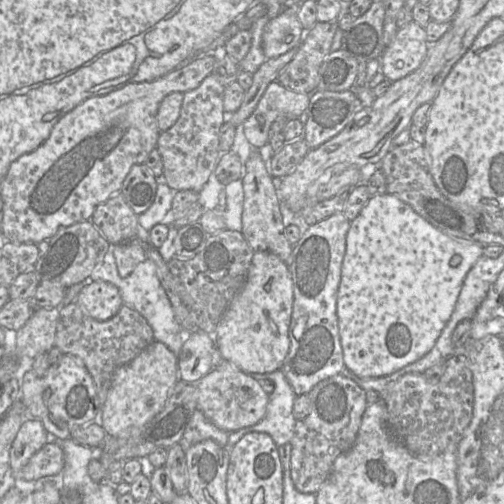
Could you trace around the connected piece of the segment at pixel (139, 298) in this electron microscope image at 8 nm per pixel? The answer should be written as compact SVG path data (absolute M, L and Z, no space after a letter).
M111 248L105 254L103 260L94 267L89 280L106 281L115 285L119 289L123 304L138 311L151 326L154 339L165 344L178 357L187 339L187 334L190 332L183 330L177 322L171 302L158 279L153 261L147 258L139 263L127 277L122 278L118 273L116 260Z

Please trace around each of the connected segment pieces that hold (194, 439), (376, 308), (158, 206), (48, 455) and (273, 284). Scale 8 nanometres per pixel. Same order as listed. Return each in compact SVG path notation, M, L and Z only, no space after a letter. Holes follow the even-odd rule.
M195 409L179 444L184 453L193 444L206 439L211 439L221 447L224 447L227 444L228 435L228 432L219 429L208 421L199 409Z
M385 193L383 195L371 196L359 215L354 220L351 220L350 228L346 235L346 250L342 262L341 280L337 293L338 328L343 361L346 368L360 378L381 377L398 371L427 354L433 348L448 322L468 272L477 260L483 256L484 246L488 245L469 242L469 240L451 237L443 233L417 214L410 205L394 195ZM455 255L461 257L461 262L456 267L452 267L450 265L450 259Z
M158 177L157 192L152 205L138 215L139 226L143 233L148 233L155 225L170 218L174 194L175 191L163 181L163 177Z
M46 443L19 472L19 478L36 481L43 477L60 475L64 469L64 452L57 443Z
M254 252L245 283L229 303L213 335L219 355L247 374L281 370L290 348L293 300L287 263L271 252Z

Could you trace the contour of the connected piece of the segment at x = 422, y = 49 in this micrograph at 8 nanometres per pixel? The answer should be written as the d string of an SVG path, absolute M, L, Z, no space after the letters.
M411 21L399 28L394 41L380 58L380 70L394 82L416 70L426 56L429 43L425 28Z

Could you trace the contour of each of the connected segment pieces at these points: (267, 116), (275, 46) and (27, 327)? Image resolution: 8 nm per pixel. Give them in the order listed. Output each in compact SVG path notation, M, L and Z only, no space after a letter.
M277 80L271 82L253 113L243 122L250 144L261 148L268 144L271 124L278 117L297 119L309 106L309 94L292 91Z
M280 13L264 28L262 47L265 56L275 58L298 47L305 32L297 15Z
M37 308L16 333L16 355L35 359L55 346L59 308Z

